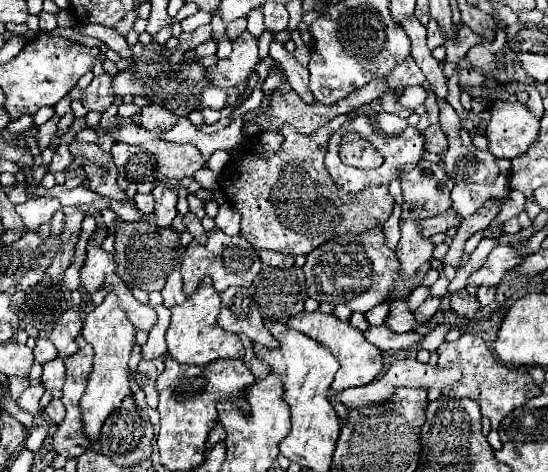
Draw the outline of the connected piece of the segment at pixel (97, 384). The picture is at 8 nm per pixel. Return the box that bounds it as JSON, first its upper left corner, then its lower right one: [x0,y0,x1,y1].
[80,293,136,443]

